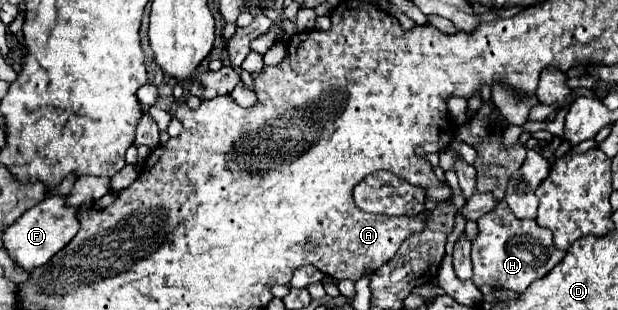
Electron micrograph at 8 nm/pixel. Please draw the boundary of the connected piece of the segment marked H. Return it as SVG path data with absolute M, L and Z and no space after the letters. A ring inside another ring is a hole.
M506 202L498 204L492 212L478 220L480 234L472 242L472 266L474 284L488 284L498 290L524 292L534 280L546 276L562 258L564 250L558 250L552 242L552 232L538 226L536 220L514 218Z

